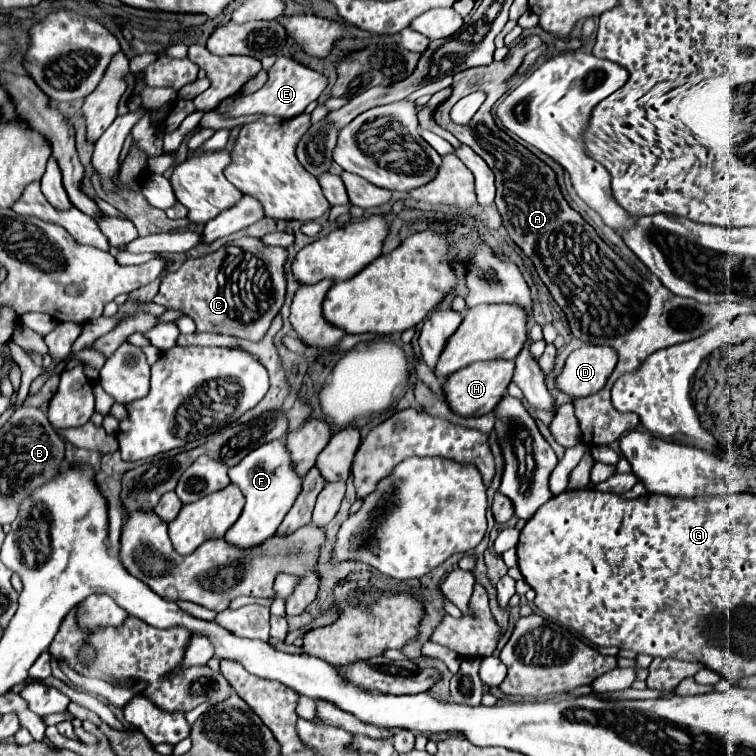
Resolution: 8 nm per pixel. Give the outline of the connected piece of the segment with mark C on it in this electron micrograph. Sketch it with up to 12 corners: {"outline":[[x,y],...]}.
{"outline":[[247,235],[169,271],[153,303],[259,341],[287,249]]}

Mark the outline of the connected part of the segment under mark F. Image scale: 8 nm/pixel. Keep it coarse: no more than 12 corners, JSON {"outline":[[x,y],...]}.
{"outline":[[283,441],[253,449],[229,479],[245,495],[225,533],[239,549],[275,535],[301,479]]}

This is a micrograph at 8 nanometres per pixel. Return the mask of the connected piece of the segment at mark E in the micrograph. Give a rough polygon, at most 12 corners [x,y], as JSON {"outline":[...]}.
{"outline":[[279,57],[251,95],[223,99],[231,117],[291,119],[317,101],[325,75]]}

